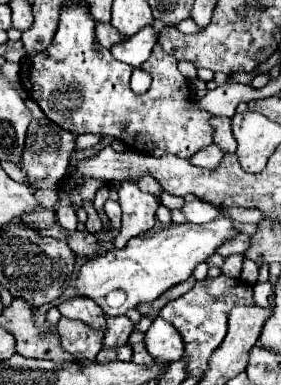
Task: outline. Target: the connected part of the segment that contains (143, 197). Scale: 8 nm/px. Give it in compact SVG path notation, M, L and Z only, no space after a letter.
M124 181L118 189L118 203L122 207L122 227L112 239L116 249L122 249L132 237L140 237L154 227L158 201L138 189L138 185Z

